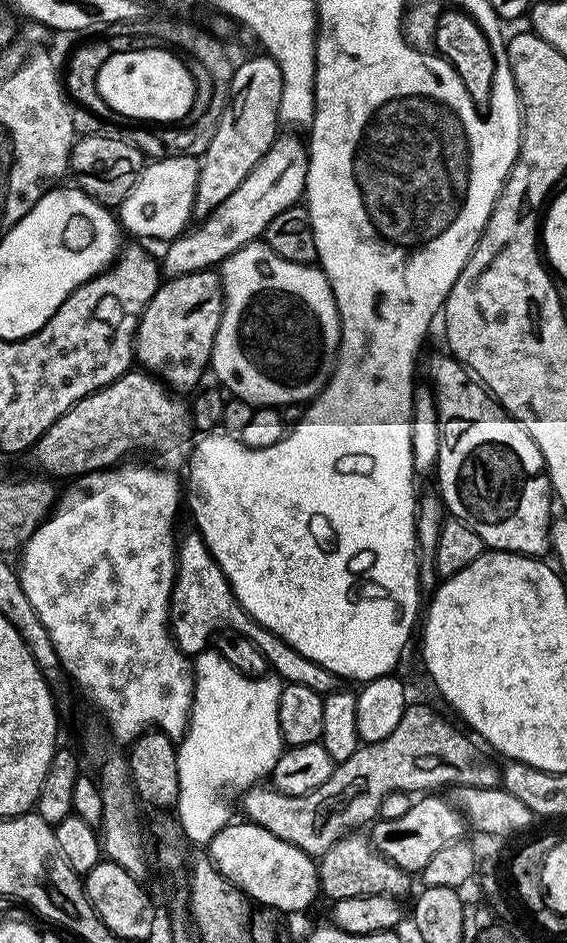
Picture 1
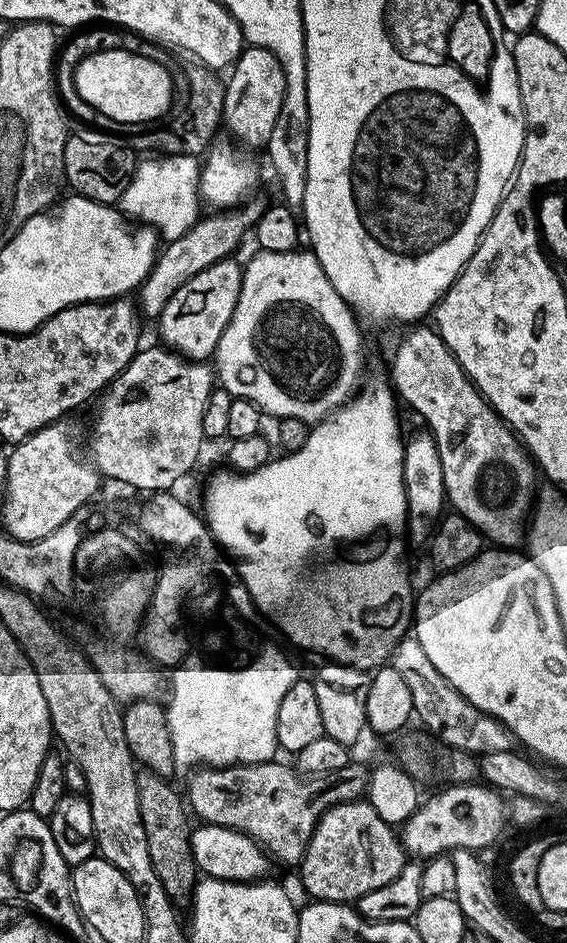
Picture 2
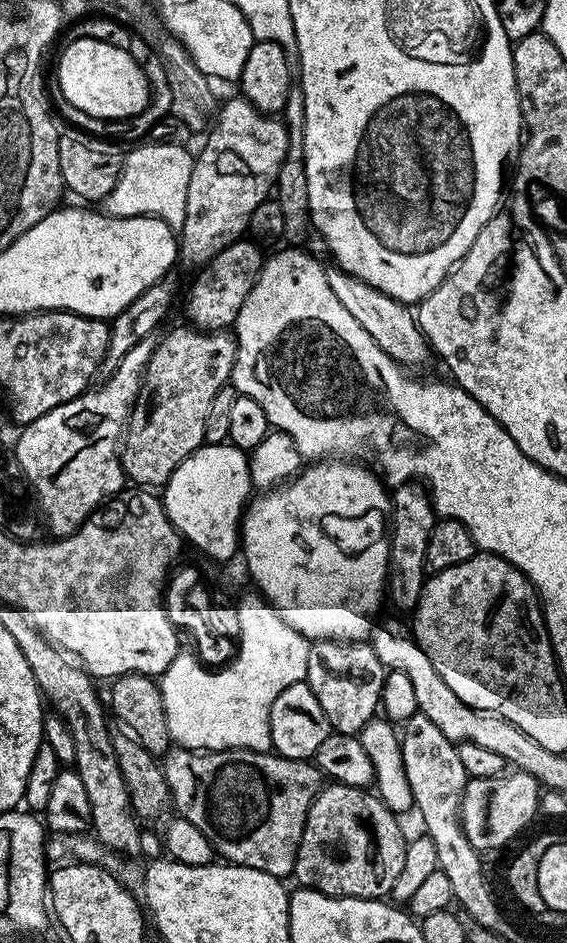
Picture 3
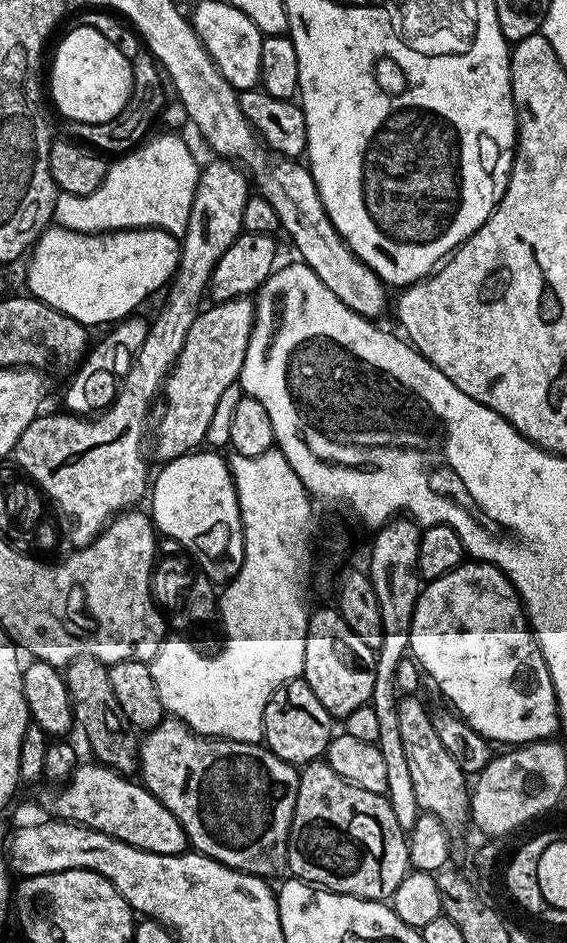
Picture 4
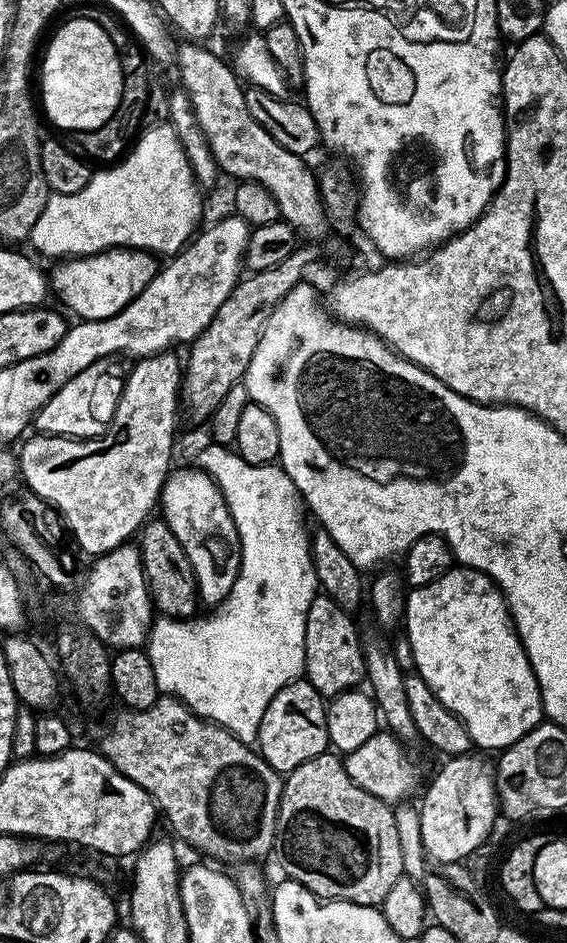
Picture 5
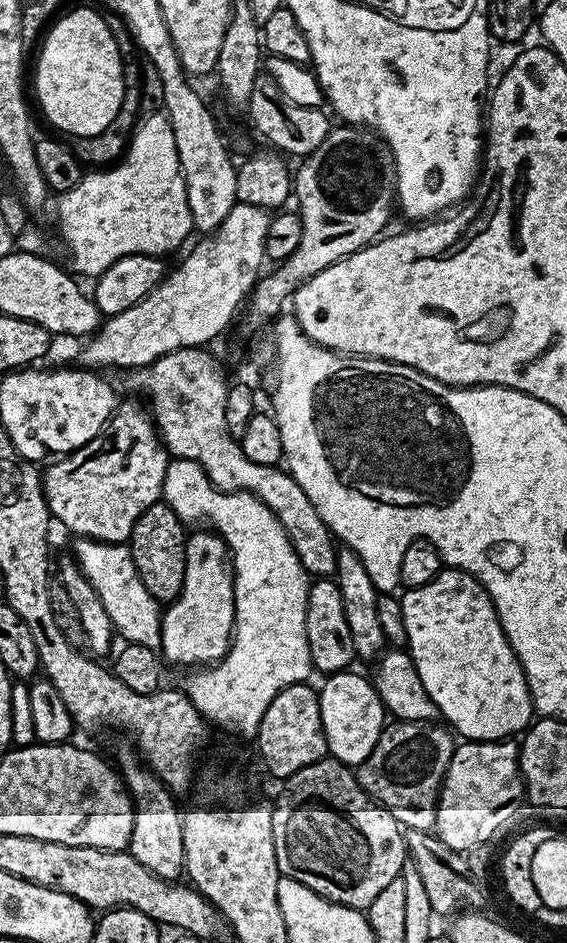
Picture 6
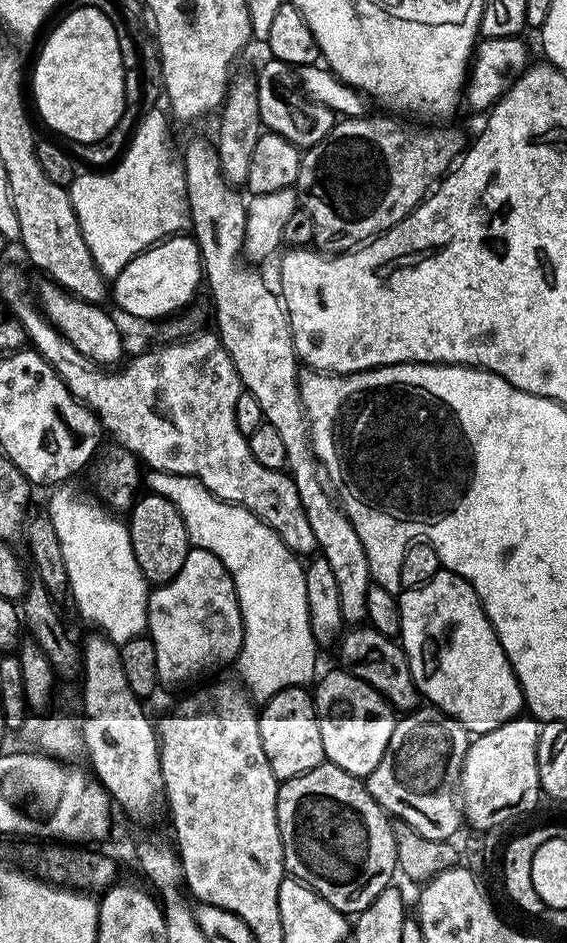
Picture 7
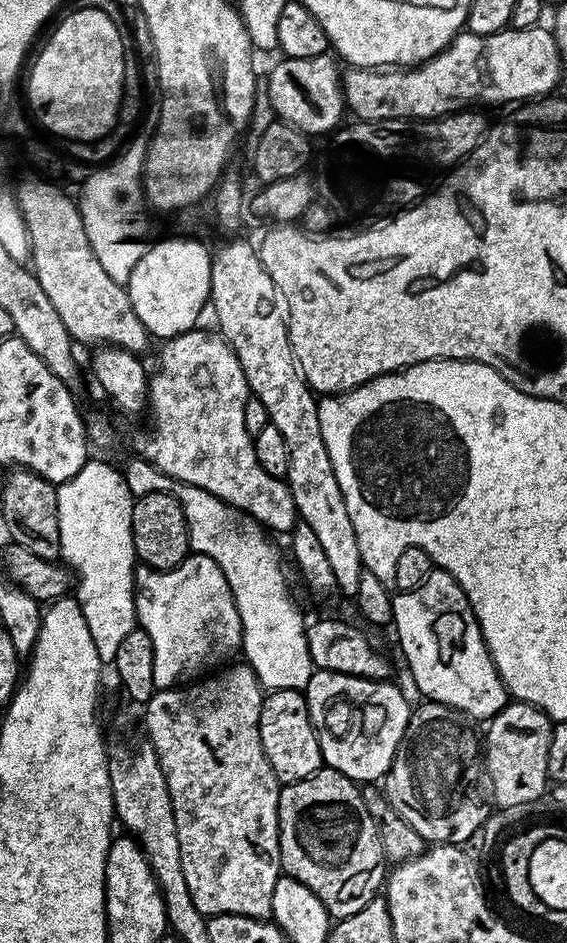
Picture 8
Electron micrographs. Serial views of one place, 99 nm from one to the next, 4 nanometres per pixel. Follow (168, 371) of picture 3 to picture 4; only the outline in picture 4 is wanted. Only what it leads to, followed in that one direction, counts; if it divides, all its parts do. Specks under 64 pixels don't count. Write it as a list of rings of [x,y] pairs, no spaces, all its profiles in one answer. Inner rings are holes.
[[[251,299],[222,300],[205,307],[190,334],[186,334],[186,346],[178,354],[176,365],[164,379],[162,400],[164,409],[156,424],[156,456],[167,462],[199,449],[205,443],[204,435],[210,426],[210,417],[222,398],[222,393],[237,383],[246,362],[246,346],[250,342],[252,327],[256,321],[256,306]]]

